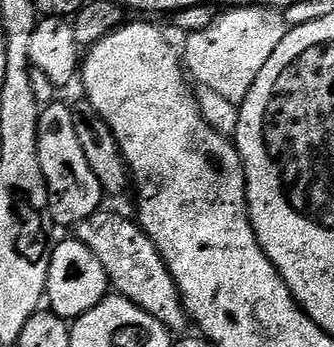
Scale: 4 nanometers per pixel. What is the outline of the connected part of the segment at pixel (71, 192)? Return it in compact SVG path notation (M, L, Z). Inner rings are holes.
M61 101L41 108L38 117L38 156L40 169L50 192L49 214L62 227L73 228L80 221L92 217L103 206L104 192L94 172L94 166L84 153L82 138L76 130L74 112Z

